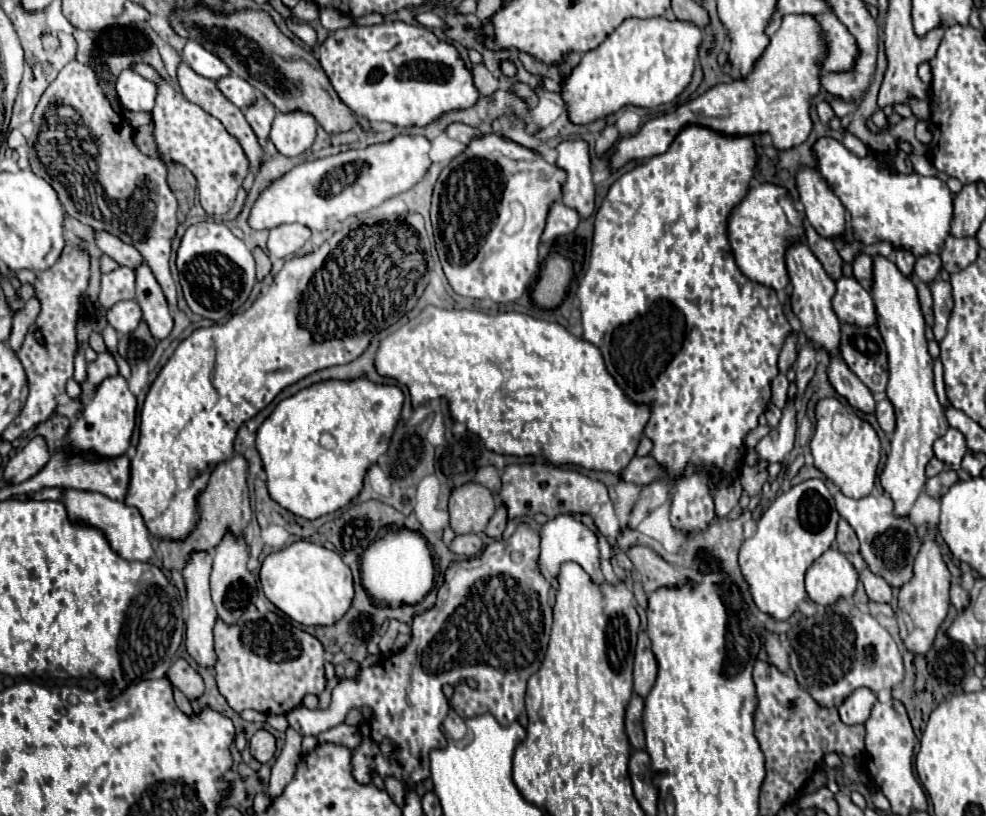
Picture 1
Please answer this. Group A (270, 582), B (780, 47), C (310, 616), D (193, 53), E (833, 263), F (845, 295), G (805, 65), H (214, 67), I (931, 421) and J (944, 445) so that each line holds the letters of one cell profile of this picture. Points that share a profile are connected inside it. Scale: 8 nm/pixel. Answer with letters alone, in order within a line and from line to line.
A C
B G
D H
E
F
I
J

